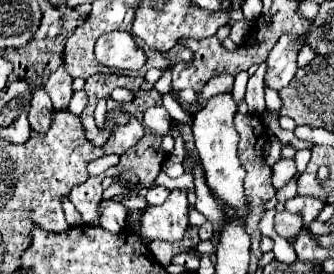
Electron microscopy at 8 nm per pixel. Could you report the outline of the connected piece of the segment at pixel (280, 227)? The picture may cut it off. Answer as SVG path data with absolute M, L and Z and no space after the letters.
M278 211L276 213L276 219L274 219L274 227L276 227L276 231L278 231L278 235L282 235L284 239L288 239L288 237L292 237L292 235L296 235L298 231L302 231L302 227L304 227L304 219L302 219L302 215L300 213L290 213L290 211Z

